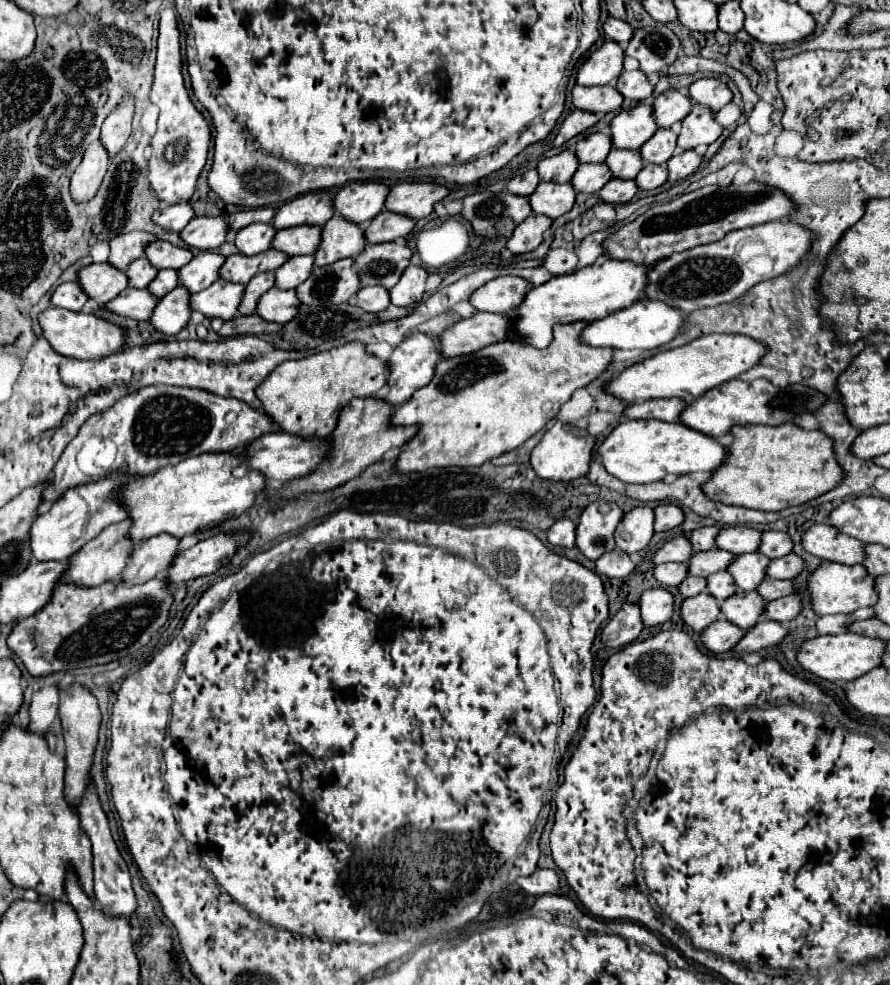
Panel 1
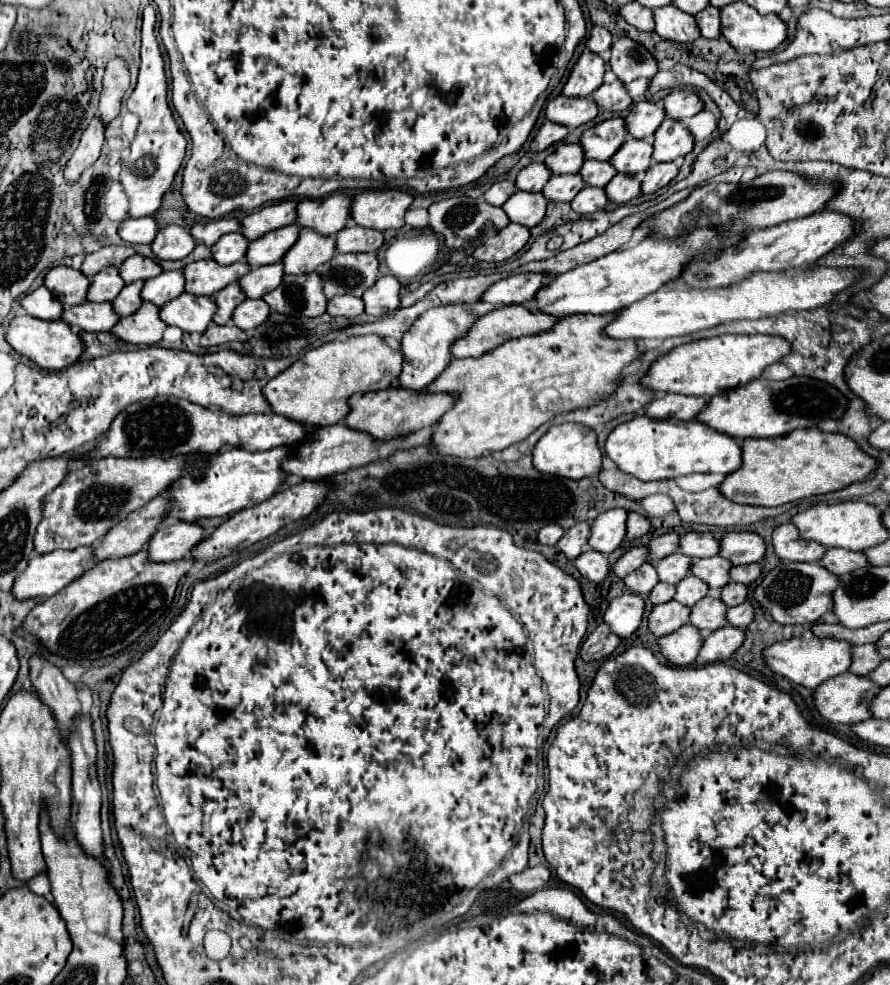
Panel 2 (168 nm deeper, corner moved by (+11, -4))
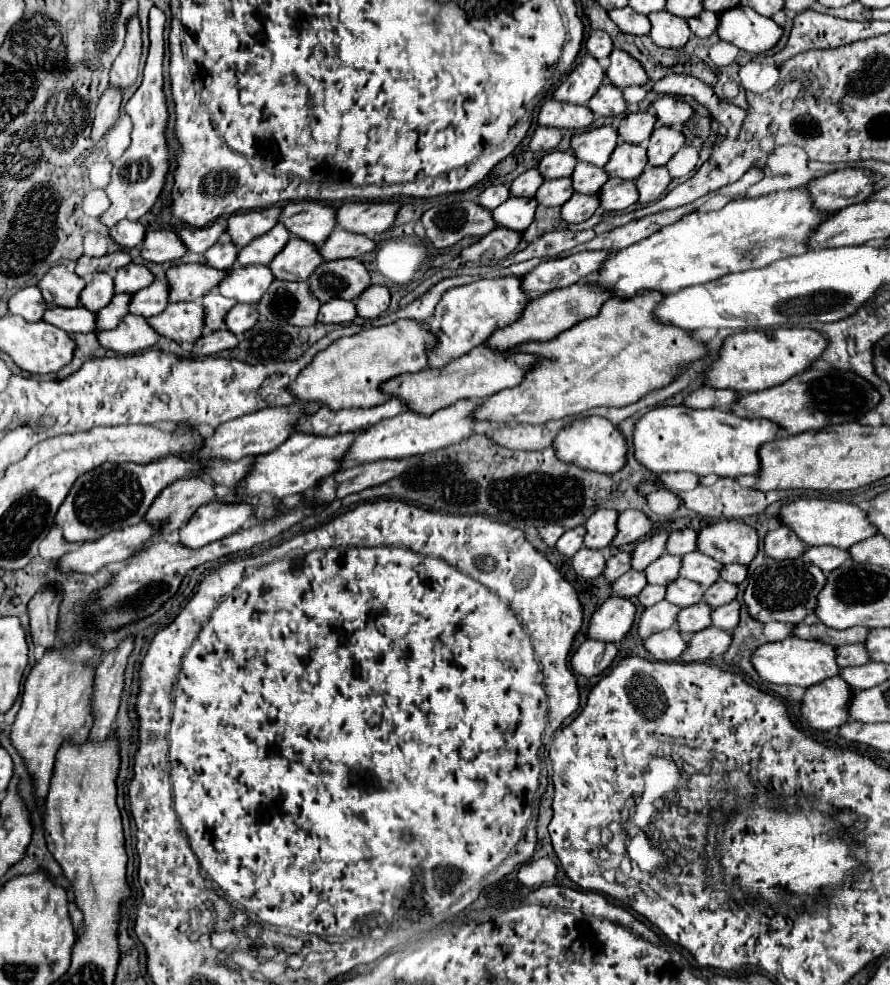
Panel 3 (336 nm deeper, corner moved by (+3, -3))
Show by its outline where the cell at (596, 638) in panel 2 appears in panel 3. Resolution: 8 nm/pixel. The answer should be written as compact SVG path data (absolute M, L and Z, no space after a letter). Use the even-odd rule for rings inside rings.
M586 640L572 656L572 670L586 678L602 674L614 660L618 648L612 642Z

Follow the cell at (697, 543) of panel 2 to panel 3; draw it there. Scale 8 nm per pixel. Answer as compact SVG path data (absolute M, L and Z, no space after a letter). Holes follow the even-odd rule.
M686 528L686 530L676 530L670 534L670 540L666 544L666 552L674 556L684 556L688 552L698 550L698 532Z

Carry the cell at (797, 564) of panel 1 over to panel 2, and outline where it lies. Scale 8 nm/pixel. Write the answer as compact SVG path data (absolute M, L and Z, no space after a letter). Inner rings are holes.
M752 563L752 565L740 565L740 567L732 567L730 569L730 579L734 579L736 583L752 583L756 577L760 577L762 565L760 563Z

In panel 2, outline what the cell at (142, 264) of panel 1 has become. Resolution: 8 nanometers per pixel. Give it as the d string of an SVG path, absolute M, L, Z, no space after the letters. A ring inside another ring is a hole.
M106 267L94 277L90 277L90 289L86 295L86 301L92 303L104 303L104 301L114 301L116 295L122 291L124 281L118 275L116 267Z

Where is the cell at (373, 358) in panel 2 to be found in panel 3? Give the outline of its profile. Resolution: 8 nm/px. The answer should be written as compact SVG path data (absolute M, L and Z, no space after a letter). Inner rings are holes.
M396 320L388 326L362 330L354 336L340 338L318 352L314 360L288 386L288 390L298 400L318 402L330 410L380 406L388 400L388 396L380 392L380 384L394 376L426 368L428 358L424 348L432 344L434 338L430 332L426 332L426 326L414 324L414 320Z

